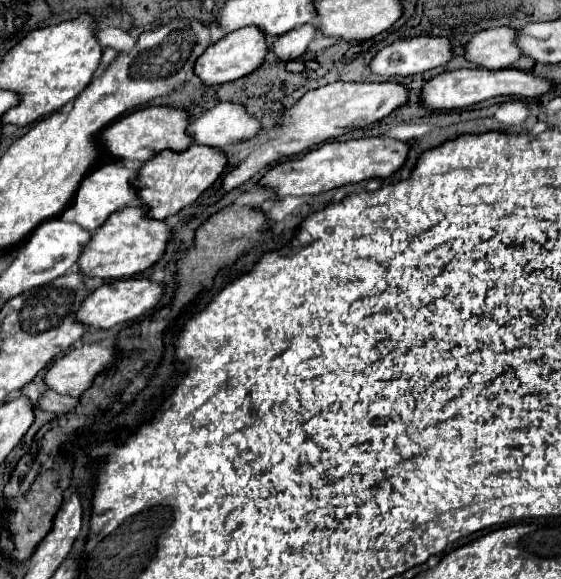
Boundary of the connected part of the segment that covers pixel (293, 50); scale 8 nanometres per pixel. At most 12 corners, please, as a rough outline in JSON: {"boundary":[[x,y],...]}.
{"boundary":[[306,23],[280,35],[272,53],[282,61],[298,59],[316,39],[318,27]]}

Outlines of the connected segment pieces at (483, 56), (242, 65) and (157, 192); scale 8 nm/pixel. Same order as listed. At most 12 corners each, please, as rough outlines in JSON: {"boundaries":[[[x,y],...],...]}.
{"boundaries":[[[494,27],[476,33],[466,59],[506,69],[522,57],[518,31]],[[258,27],[228,33],[198,57],[206,85],[246,77],[270,45]],[[222,149],[162,151],[138,171],[150,217],[166,219],[226,171]]]}

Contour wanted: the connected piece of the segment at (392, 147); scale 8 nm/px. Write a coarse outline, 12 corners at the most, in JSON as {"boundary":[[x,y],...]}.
{"boundary":[[408,141],[324,143],[272,167],[260,183],[278,199],[386,179]]}

